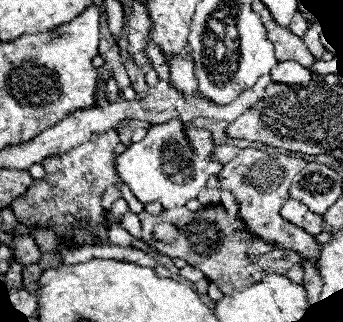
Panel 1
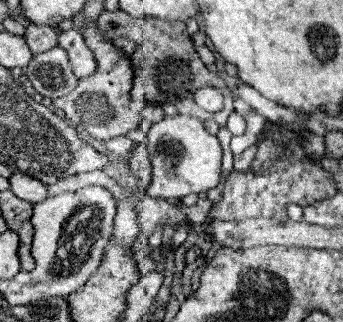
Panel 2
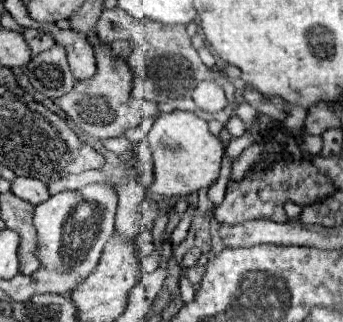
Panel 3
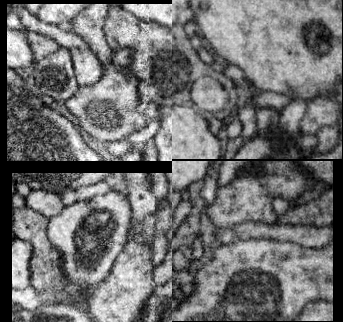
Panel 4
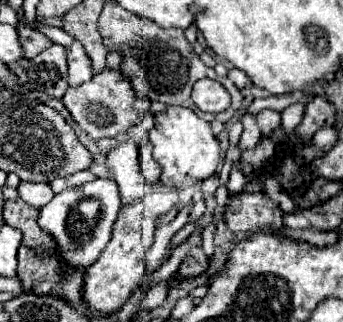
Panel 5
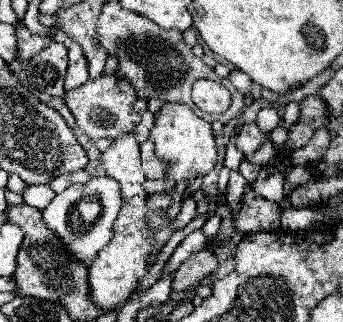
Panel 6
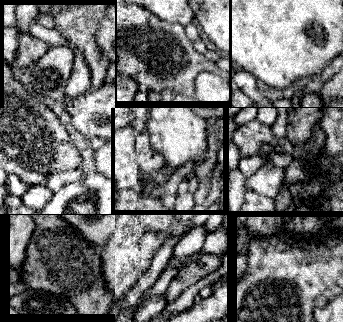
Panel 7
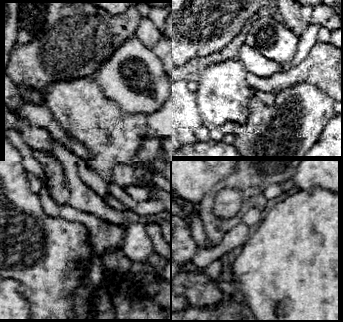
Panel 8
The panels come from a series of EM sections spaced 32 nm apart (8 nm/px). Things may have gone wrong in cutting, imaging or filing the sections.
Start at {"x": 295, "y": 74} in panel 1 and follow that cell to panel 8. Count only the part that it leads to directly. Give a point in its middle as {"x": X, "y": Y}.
{"x": 147, "y": 34}

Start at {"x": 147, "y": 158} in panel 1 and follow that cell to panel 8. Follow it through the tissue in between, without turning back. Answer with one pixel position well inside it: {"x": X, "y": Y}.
{"x": 192, "y": 172}

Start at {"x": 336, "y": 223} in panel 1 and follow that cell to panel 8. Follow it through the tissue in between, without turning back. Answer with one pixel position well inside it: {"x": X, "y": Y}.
{"x": 297, "y": 17}

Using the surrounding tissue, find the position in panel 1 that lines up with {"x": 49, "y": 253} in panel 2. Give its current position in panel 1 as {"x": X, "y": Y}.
{"x": 240, "y": 24}

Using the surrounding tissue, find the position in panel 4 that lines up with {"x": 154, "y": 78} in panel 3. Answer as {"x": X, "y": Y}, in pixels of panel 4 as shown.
{"x": 160, "y": 81}

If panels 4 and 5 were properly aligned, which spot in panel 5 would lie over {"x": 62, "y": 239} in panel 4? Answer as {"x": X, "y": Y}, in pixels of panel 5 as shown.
{"x": 50, "y": 227}

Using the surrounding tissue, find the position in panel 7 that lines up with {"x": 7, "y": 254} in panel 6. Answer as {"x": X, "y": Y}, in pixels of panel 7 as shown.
{"x": 17, "y": 245}

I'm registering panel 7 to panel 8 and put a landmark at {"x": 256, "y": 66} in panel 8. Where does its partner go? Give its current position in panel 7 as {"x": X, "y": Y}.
{"x": 79, "y": 86}

